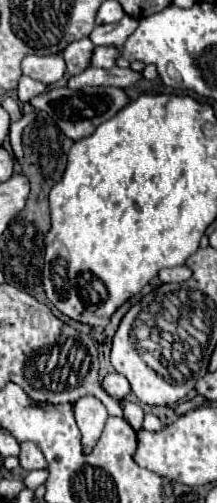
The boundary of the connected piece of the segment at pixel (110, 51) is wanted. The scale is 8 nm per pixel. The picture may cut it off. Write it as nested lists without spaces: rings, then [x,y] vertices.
[[[100,45],[92,51],[92,59],[90,59],[90,65],[92,67],[102,67],[102,69],[112,69],[116,65],[116,59],[120,57],[120,49],[114,47],[114,45]]]

